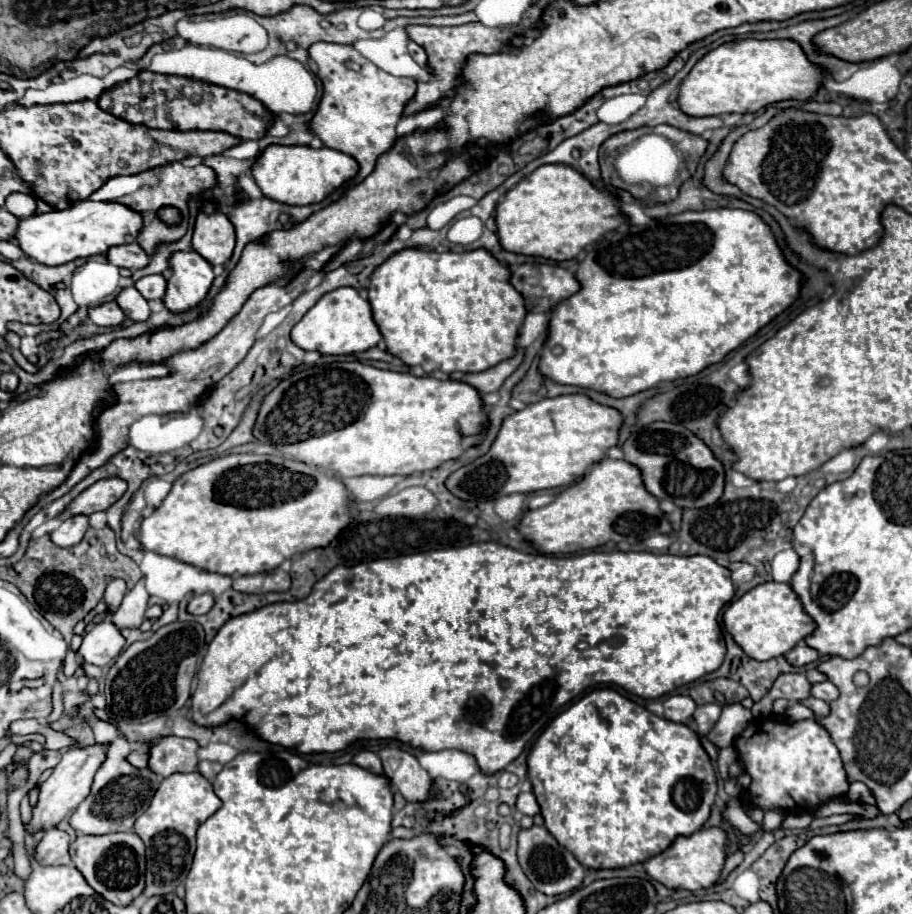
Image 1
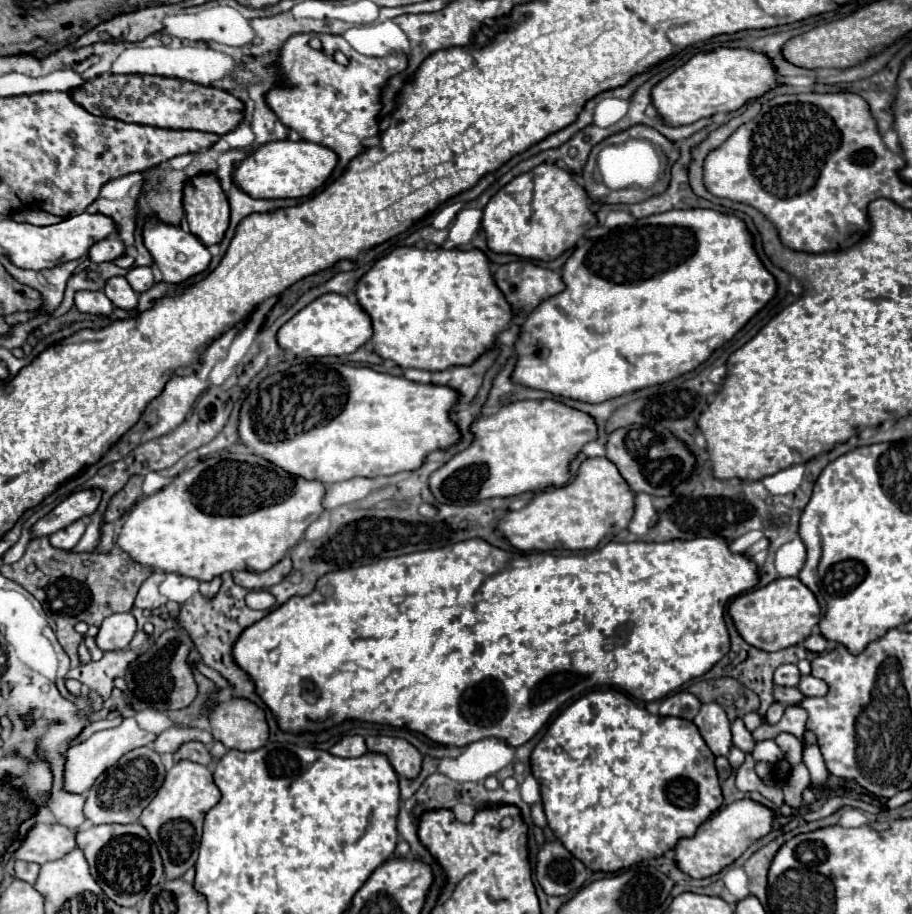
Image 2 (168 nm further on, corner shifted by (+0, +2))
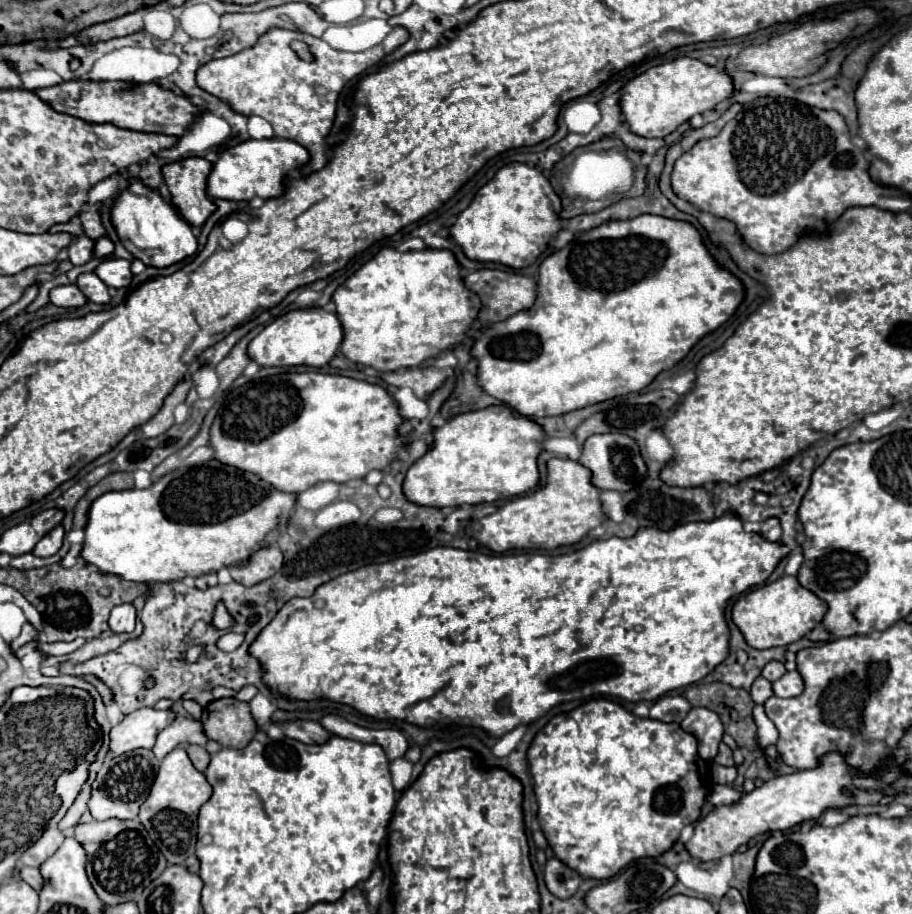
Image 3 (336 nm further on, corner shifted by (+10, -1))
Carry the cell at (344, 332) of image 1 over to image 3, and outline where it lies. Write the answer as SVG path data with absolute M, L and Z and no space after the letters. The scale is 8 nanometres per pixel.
M295 309L269 323L249 343L247 355L261 367L325 367L335 357L341 341L343 327L335 313L321 313L319 309Z

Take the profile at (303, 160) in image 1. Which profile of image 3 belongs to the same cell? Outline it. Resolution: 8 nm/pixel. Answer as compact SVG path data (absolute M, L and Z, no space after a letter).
M247 139L219 153L213 169L207 177L207 195L227 201L253 201L271 199L281 195L283 183L291 169L299 169L309 161L307 149L289 139Z

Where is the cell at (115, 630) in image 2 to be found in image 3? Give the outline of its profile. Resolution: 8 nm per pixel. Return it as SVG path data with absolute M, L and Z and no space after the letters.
M123 603L123 605L117 605L111 611L109 627L111 627L113 633L133 633L135 621L137 621L135 605L133 603Z

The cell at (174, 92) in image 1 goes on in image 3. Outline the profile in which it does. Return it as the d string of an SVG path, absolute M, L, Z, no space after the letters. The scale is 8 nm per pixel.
M63 81L53 87L33 91L57 113L65 113L87 123L111 123L123 129L165 133L181 137L197 117L197 107L187 99L179 97L155 83L123 83L123 81Z

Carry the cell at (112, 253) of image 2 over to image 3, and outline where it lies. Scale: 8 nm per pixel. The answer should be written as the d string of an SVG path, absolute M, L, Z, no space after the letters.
M73 221L59 223L59 225L53 225L49 231L51 233L59 233L59 231L73 233L75 239L69 245L69 261L73 265L83 265L83 263L87 263L93 257L93 245L95 243L83 233L83 227L79 223L73 223Z

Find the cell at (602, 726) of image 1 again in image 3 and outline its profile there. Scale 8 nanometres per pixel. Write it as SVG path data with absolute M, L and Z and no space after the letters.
M591 699L585 705L577 707L569 715L557 715L553 717L533 739L529 747L529 765L531 773L535 779L535 795L537 795L537 805L539 805L539 825L559 861L563 861L567 867L575 869L581 877L591 877L591 879L611 879L615 873L619 873L627 863L641 859L641 857L659 857L661 853L669 851L675 841L681 835L681 829L685 825L695 823L701 817L701 807L707 799L709 793L709 773L705 769L703 759L697 753L697 739L683 731L679 723L661 723L655 719L641 719L629 711L625 711L621 705L609 701L609 699Z

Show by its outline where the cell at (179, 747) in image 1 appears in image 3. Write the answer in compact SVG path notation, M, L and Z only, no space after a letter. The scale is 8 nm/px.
M189 745L189 759L197 771L205 771L209 761L211 761L205 747L199 747L199 745Z

